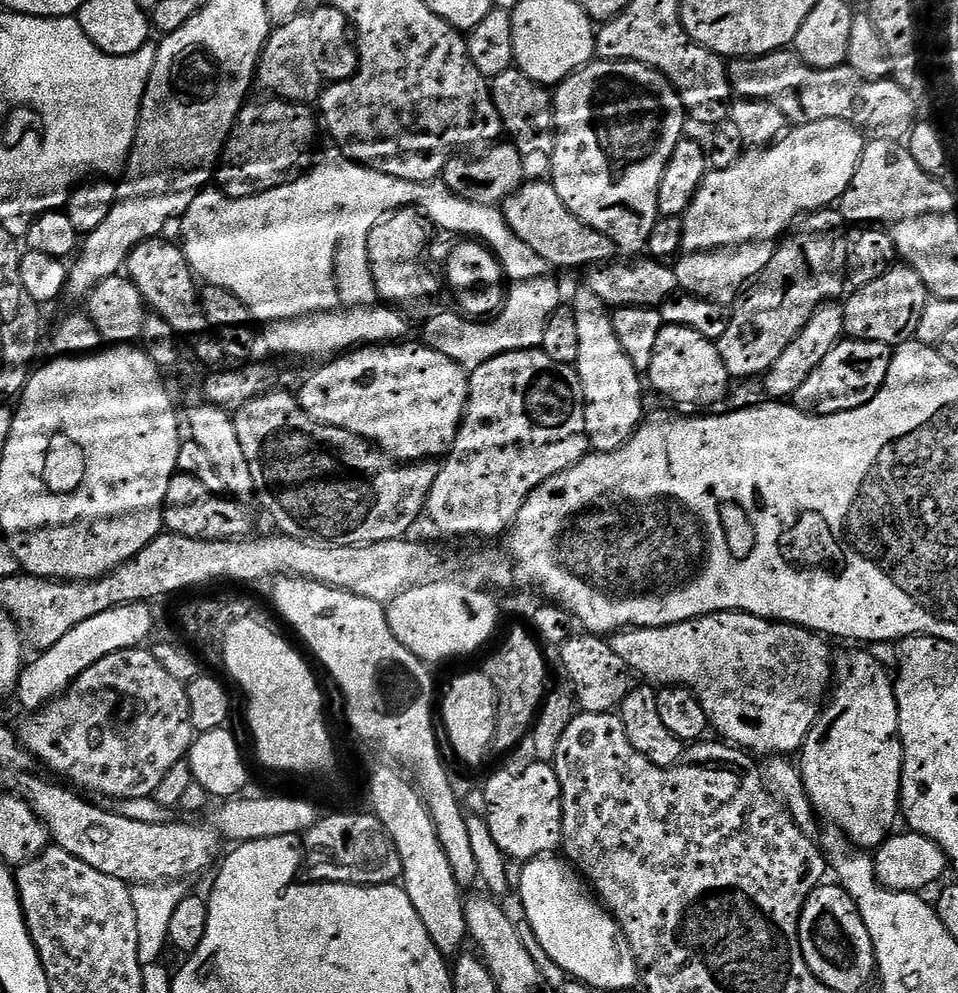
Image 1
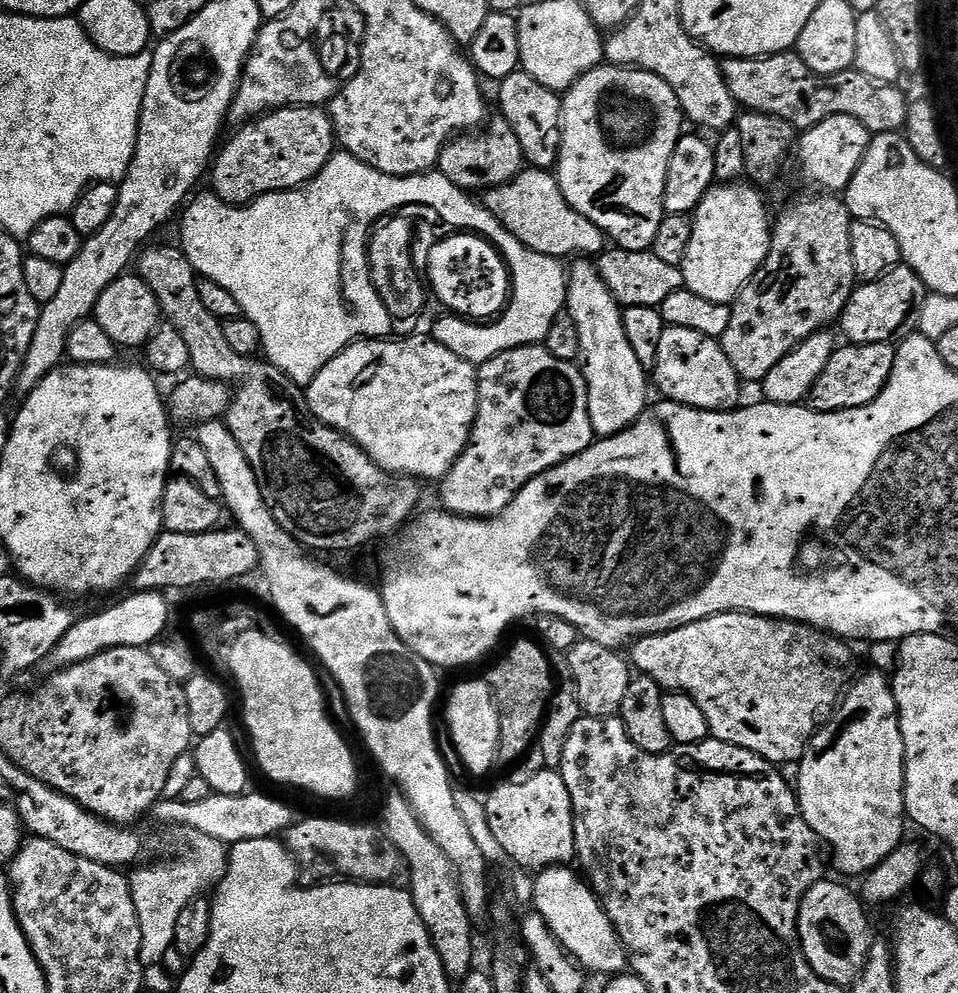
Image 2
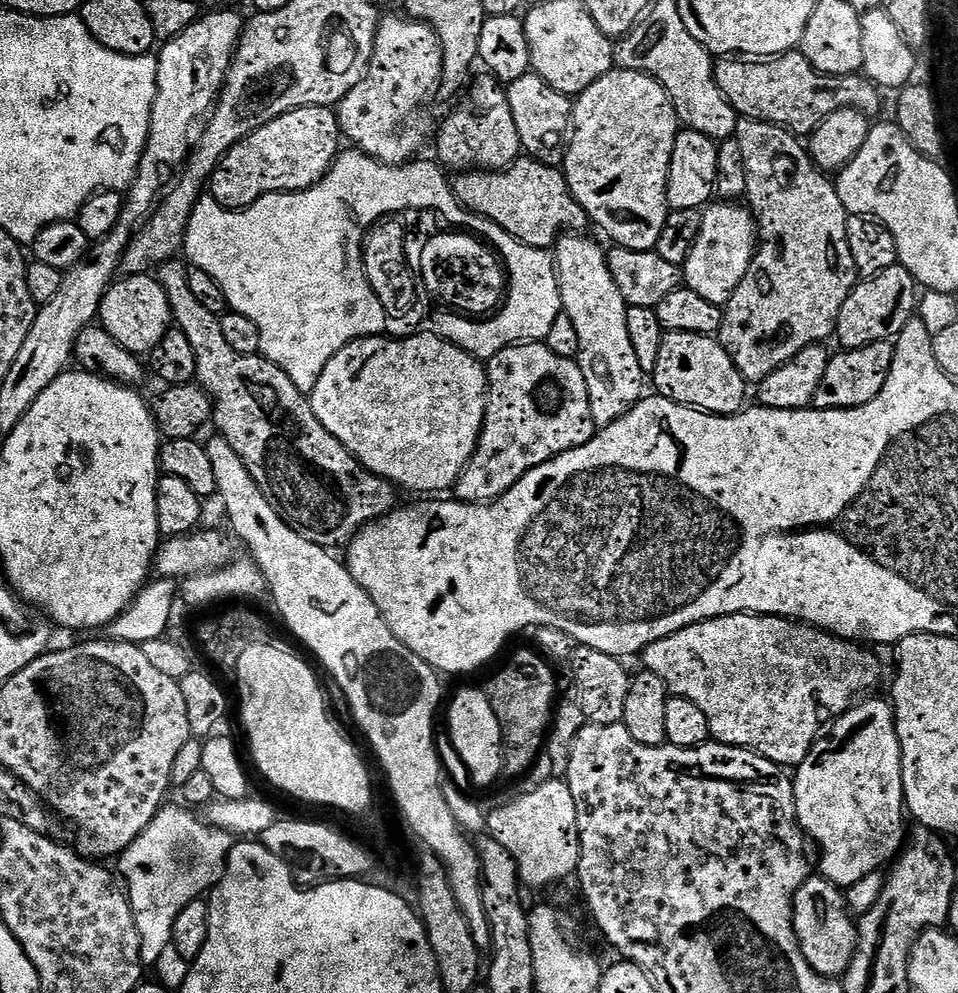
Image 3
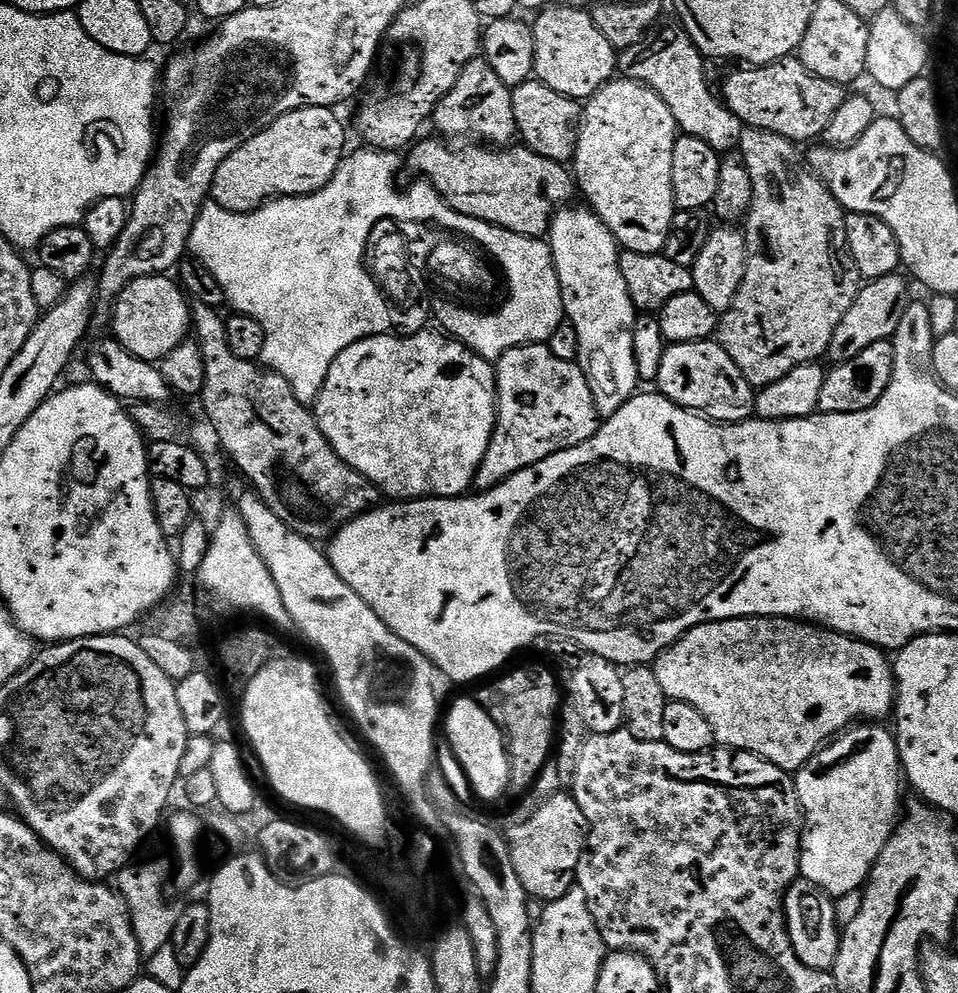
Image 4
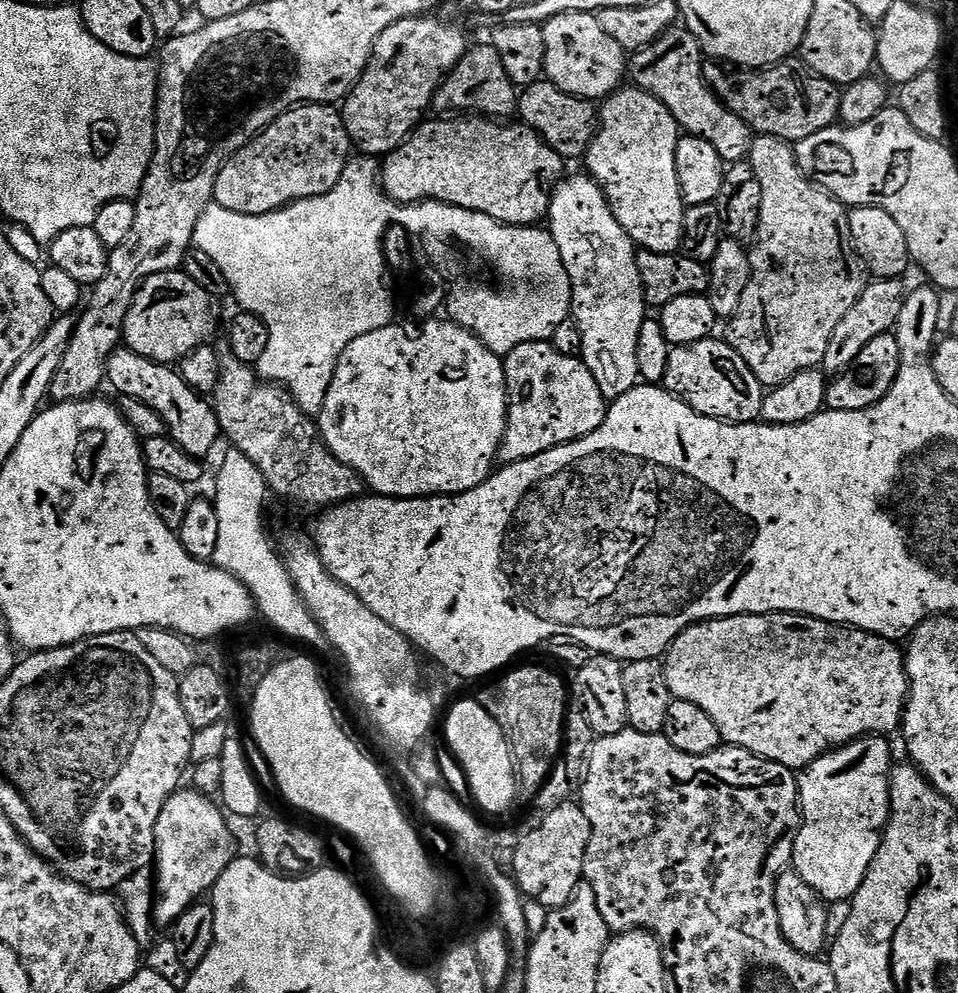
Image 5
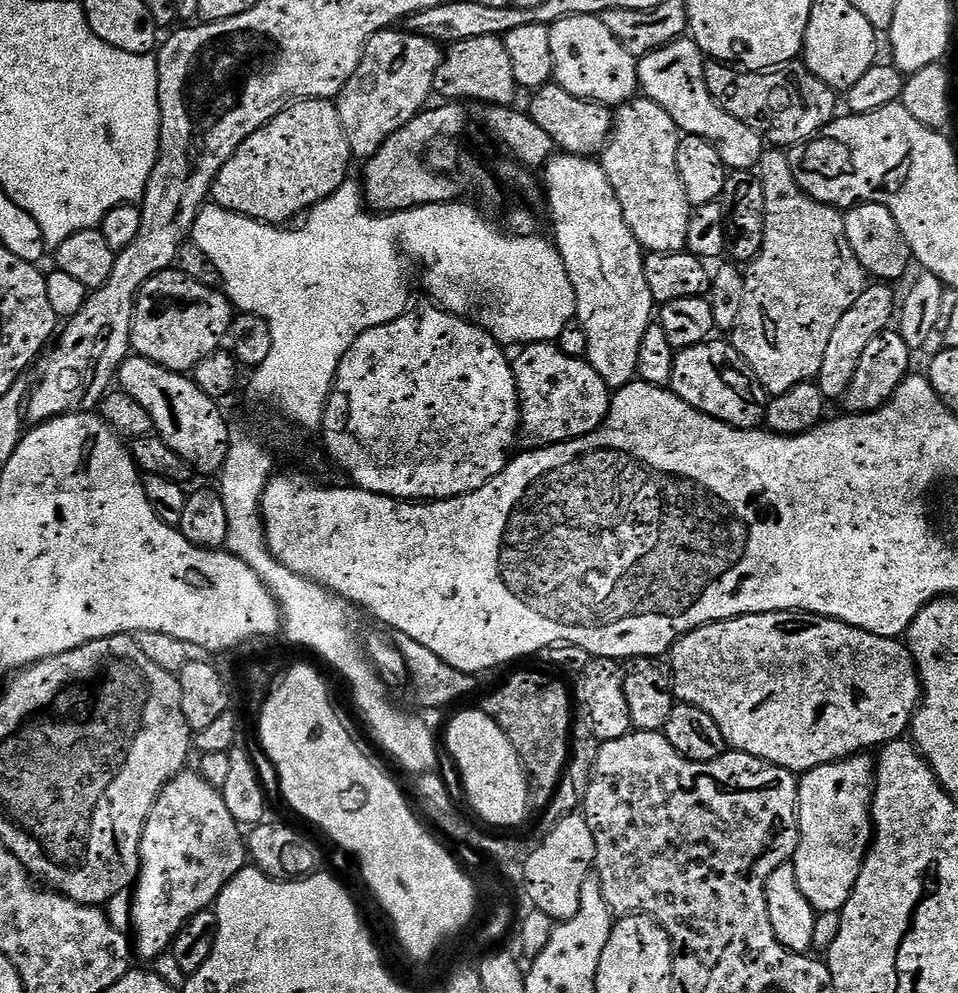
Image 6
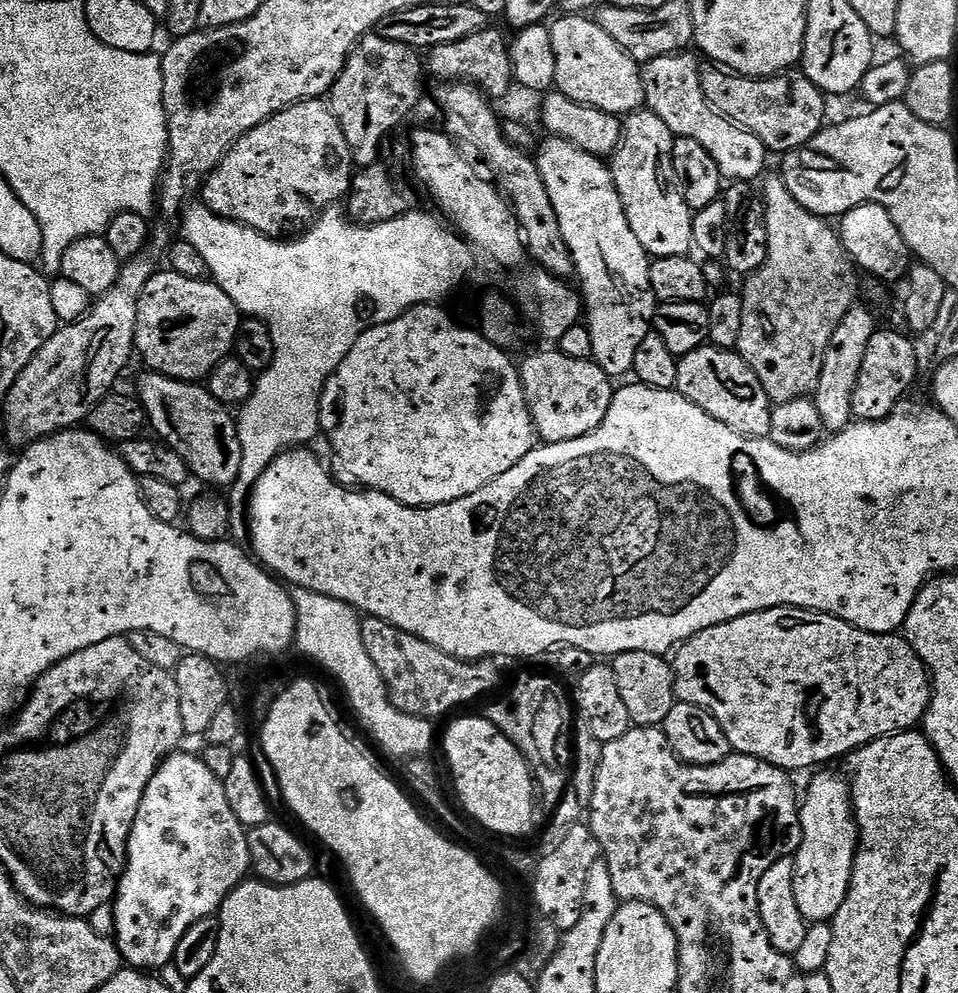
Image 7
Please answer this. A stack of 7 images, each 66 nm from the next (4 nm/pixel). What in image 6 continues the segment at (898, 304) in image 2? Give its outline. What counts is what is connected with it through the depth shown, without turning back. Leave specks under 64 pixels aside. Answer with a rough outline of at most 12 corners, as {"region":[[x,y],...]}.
{"region":[[872,282],[842,314],[816,375],[825,401],[854,382],[866,346],[889,331],[898,296]]}

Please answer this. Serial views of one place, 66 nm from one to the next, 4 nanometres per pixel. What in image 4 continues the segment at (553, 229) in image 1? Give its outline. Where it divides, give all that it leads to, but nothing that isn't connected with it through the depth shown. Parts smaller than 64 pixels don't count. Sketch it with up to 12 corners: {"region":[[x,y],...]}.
{"region":[[417,139],[406,168],[458,214],[543,237],[574,192],[527,146]]}

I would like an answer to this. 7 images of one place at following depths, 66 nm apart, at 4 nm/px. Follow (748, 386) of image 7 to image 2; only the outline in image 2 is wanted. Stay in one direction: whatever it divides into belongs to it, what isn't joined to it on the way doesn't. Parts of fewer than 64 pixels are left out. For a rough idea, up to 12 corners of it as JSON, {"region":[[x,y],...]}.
{"region":[[665,327],[654,388],[702,412],[741,403],[719,339]]}

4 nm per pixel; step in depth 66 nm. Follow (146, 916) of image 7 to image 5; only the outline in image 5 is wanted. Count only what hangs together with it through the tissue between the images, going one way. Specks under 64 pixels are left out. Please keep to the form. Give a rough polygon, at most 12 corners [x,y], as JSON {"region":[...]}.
{"region":[[177,790],[154,837],[157,925],[207,897],[237,846],[215,799]]}

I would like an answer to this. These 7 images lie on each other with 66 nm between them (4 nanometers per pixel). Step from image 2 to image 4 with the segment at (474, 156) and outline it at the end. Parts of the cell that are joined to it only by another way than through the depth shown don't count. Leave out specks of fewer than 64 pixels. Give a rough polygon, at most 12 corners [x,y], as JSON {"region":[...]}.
{"region":[[474,59],[438,102],[444,138],[484,146],[518,136],[512,89]]}

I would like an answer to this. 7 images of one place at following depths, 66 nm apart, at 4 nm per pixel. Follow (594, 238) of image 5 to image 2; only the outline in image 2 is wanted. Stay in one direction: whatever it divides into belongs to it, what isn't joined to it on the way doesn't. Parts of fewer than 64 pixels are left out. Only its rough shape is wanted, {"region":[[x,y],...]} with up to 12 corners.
{"region":[[595,263],[567,273],[592,431],[616,436],[650,376]]}

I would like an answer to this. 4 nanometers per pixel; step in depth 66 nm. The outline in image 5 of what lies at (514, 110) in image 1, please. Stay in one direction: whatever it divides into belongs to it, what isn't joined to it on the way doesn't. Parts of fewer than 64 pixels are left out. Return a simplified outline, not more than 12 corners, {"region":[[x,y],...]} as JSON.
{"region":[[544,78],[518,116],[568,162],[598,131],[593,101]]}

